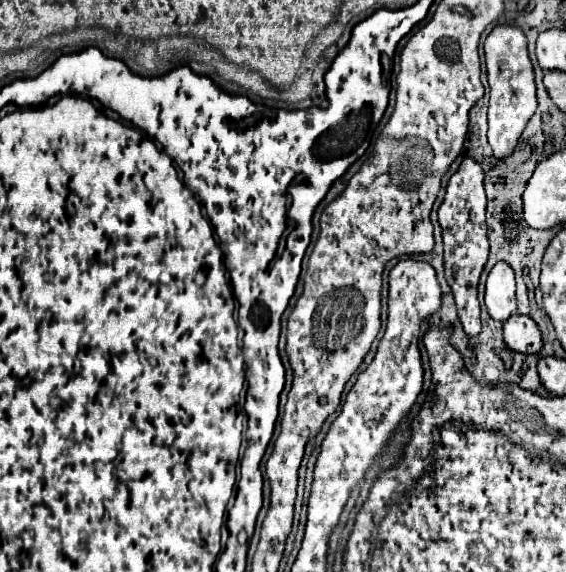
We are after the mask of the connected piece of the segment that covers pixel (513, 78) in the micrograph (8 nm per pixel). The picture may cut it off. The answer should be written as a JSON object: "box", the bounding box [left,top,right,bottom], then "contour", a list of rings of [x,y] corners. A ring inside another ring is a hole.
{"box":[485,25,535,159],"contour":[[[495,25],[485,41],[485,61],[489,73],[491,101],[489,101],[489,131],[487,139],[497,159],[505,159],[513,153],[527,121],[535,113],[535,75],[527,53],[527,39],[519,27]]]}

